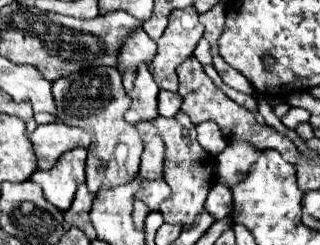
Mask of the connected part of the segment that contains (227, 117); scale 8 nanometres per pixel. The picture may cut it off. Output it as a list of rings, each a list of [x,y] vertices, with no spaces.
[[[194,57],[186,59],[186,61],[176,69],[176,73],[178,73],[178,81],[180,81],[178,93],[180,93],[182,99],[184,99],[182,111],[190,117],[190,121],[192,121],[194,125],[198,125],[198,123],[202,123],[202,121],[208,121],[208,119],[210,119],[210,121],[216,121],[228,141],[250,141],[250,143],[252,143],[254,147],[258,147],[258,149],[278,149],[278,151],[282,153],[282,157],[286,157],[286,161],[290,161],[292,165],[296,165],[298,157],[302,157],[302,155],[298,153],[298,149],[294,147],[294,143],[292,143],[286,135],[278,133],[274,127],[260,125],[248,109],[244,109],[242,105],[238,105],[238,103],[234,103],[230,97],[226,97],[226,95],[210,81],[210,77],[204,73],[202,65],[200,65]]]

